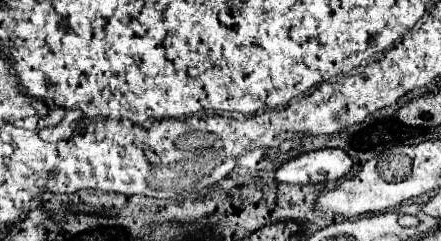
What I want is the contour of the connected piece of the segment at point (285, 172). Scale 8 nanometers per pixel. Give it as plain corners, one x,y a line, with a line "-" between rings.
325,148
283,162
275,172
275,180
283,184
317,184
339,180
349,170
351,158
345,152
337,148

